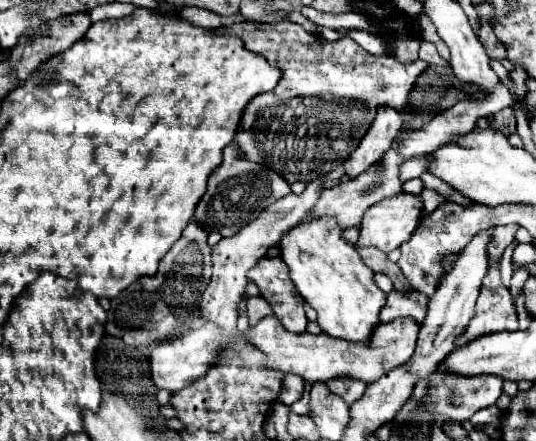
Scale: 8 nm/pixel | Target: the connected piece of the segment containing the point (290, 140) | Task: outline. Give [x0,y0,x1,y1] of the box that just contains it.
[220,22,428,182]

